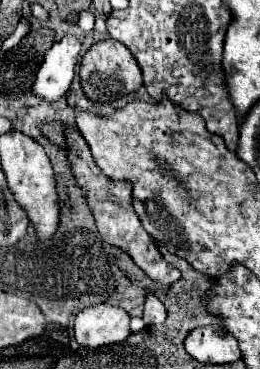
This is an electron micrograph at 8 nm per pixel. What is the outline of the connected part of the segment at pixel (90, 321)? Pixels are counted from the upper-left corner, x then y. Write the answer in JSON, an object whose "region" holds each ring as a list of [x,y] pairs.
{"region":[[[93,305],[83,309],[75,319],[75,339],[79,345],[101,347],[119,343],[129,337],[129,315],[115,305]]]}

